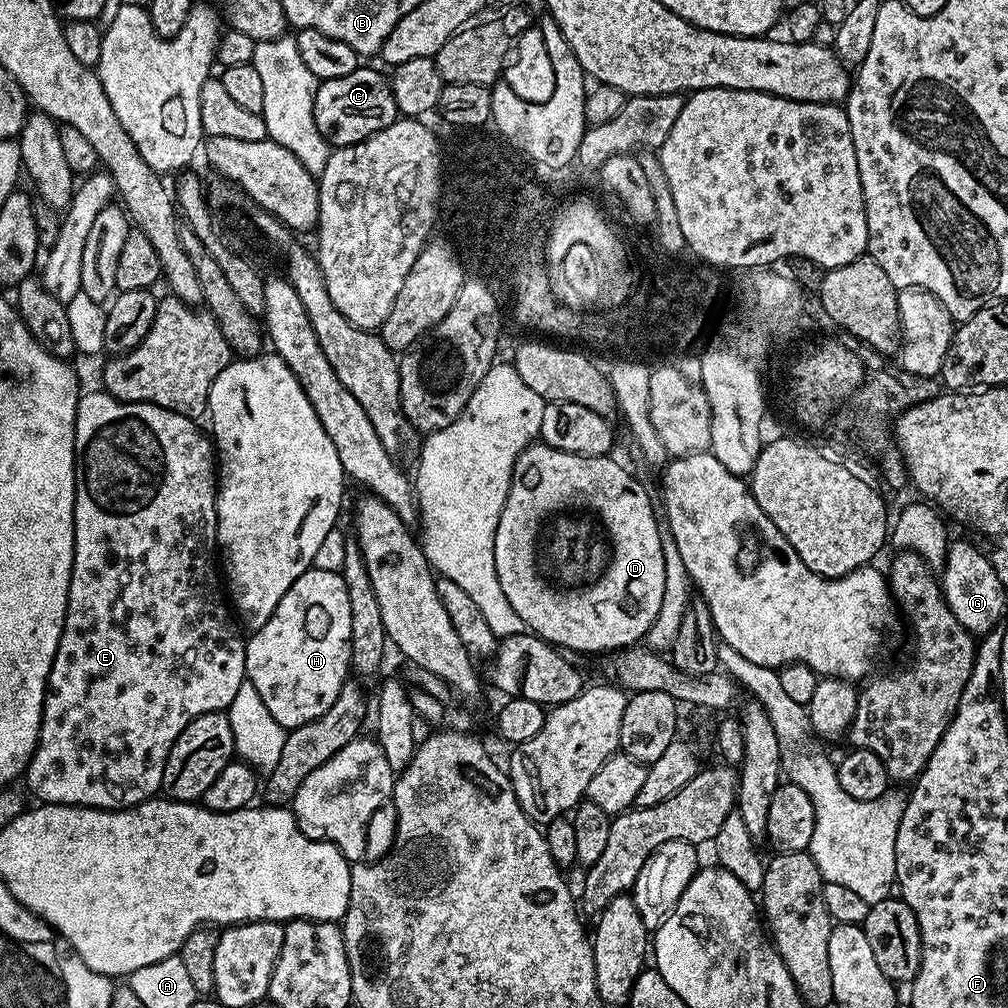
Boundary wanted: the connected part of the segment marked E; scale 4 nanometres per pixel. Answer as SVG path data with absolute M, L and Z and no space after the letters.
M103 390L85 391L76 411L76 501L74 502L74 558L68 591L68 609L62 638L48 675L48 690L44 694L44 713L40 737L28 763L26 781L37 801L46 804L75 804L81 808L132 808L153 799L161 791L166 758L182 730L202 714L223 712L234 702L244 674L245 637L230 611L229 601L222 591L218 575L218 545L216 543L216 489L218 464L214 459L214 444L196 429L197 421L153 404L131 404L114 398Z

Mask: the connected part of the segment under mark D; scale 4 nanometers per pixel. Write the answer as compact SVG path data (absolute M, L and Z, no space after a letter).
M543 442L529 444L523 454L516 459L506 506L502 506L502 518L498 518L498 530L494 534L494 566L498 566L498 582L502 582L502 591L506 593L510 606L514 606L514 614L522 618L524 627L529 633L569 653L611 654L643 641L658 614L658 606L662 606L662 589L666 587L666 562L662 562L661 525L656 525L656 512L652 509L652 500L648 497L647 490L618 461L612 459L611 455L570 454L554 450Z

